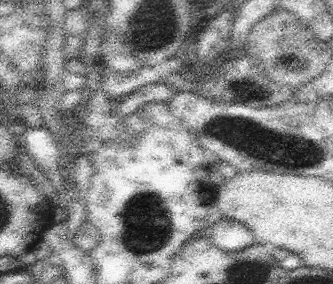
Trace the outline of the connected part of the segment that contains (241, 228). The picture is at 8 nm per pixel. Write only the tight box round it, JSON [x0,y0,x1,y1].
[210,218,255,252]

